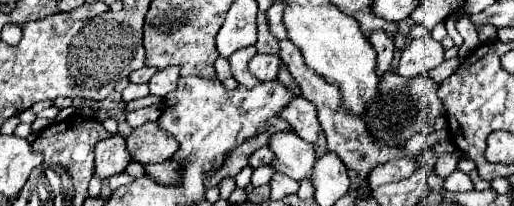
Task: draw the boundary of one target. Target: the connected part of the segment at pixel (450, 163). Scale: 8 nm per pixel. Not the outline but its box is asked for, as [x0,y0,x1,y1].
[436,153,462,179]

